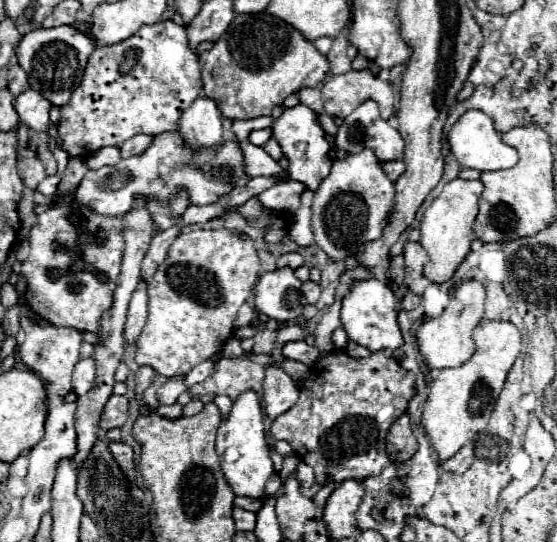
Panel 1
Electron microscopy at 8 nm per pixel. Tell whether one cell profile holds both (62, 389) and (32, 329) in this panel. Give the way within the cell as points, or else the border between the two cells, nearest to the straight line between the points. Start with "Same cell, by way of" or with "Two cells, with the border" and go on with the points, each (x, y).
Same cell, by way of (58, 376)

